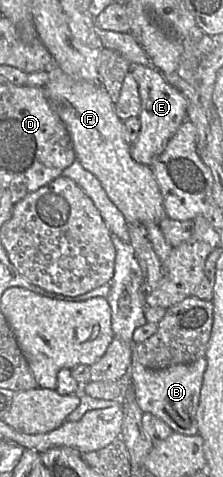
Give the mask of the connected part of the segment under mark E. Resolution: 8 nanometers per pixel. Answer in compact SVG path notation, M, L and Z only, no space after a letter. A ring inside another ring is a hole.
M132 65L131 75L139 88L141 112L138 118L141 129L137 140L130 145L130 154L137 163L151 166L180 125L187 120L188 103L184 94L172 86L162 72L151 65Z

